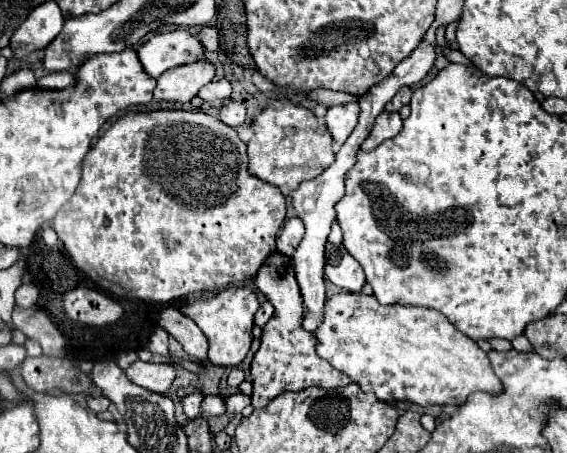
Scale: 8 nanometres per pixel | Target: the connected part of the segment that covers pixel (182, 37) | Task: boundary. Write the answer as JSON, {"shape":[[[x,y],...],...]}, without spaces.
{"shape":[[[175,29],[151,37],[139,47],[139,59],[143,69],[155,79],[167,69],[195,61],[207,61],[203,43],[185,29]]]}

